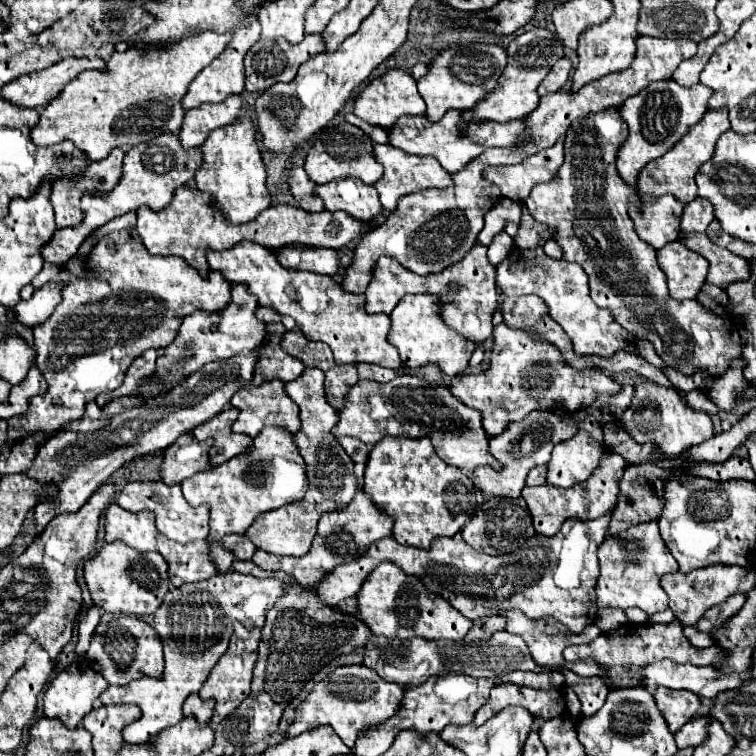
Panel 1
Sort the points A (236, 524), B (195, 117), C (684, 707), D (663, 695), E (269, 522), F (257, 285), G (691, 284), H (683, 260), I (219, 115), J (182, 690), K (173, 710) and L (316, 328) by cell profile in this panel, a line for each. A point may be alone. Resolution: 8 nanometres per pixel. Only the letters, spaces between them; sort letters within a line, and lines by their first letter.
A
B I
C D
E
F L
G H
J K

